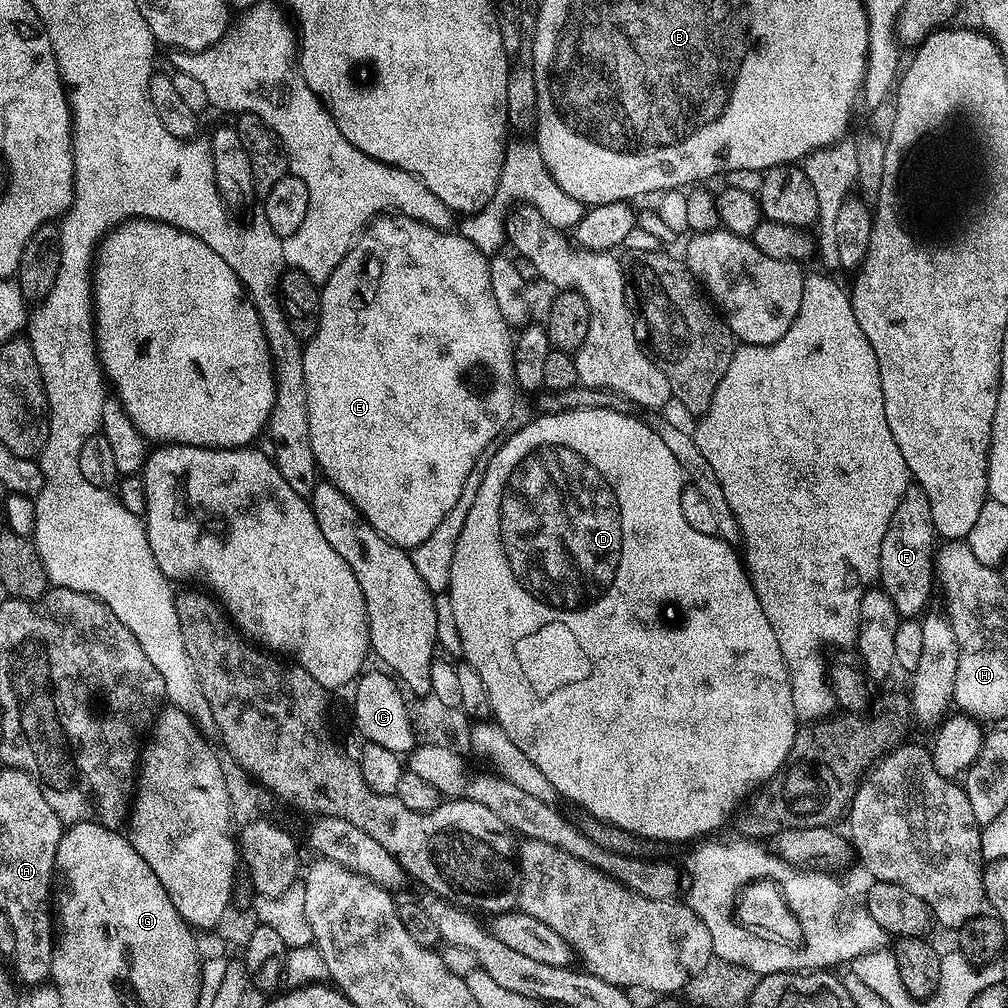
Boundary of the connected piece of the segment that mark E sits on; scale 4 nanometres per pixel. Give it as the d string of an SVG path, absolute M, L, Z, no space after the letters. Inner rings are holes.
M384 214L373 219L361 231L359 240L348 251L346 258L338 262L320 288L318 330L304 344L304 385L310 418L310 446L314 450L316 466L327 483L342 490L342 494L354 502L354 506L368 519L370 526L378 530L380 536L385 536L390 543L405 550L426 542L434 526L446 518L450 506L458 502L470 470L477 468L479 460L476 459L488 452L492 440L505 435L504 427L511 422L512 411L516 408L518 388L514 383L512 368L514 336L510 325L502 318L502 310L498 310L498 302L494 302L488 262L489 257L460 235L459 231L437 230L409 216ZM471 364L485 364L492 375L492 389L481 396L464 385L464 371Z

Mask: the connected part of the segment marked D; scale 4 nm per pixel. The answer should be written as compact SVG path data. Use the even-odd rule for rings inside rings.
M570 408L570 409L568 409L568 410L567 410L567 411L549 411L549 412L548 412L548 413L547 413L547 414L545 414L545 415L546 415L546 416L540 416L540 417L538 417L538 418L537 418L537 420L532 420L532 421L530 421L530 422L529 422L529 424L524 424L524 425L522 425L522 426L521 426L521 428L520 428L520 429L518 429L518 430L517 430L517 432L516 432L516 433L514 433L514 434L513 434L513 436L511 436L511 434L508 434L508 435L505 435L505 436L504 436L504 437L503 437L503 440L502 440L502 443L501 443L501 445L500 445L500 449L498 449L498 450L497 450L497 452L494 452L494 453L491 453L491 455L489 455L489 456L488 456L488 457L487 457L487 460L488 460L488 459L489 459L489 460L488 460L488 464L487 464L487 463L485 463L485 464L484 464L484 465L483 465L483 470L484 470L484 473L483 473L483 474L482 474L482 486L478 486L478 490L477 490L477 491L476 491L476 493L475 493L475 494L474 494L474 502L473 502L473 503L472 503L472 505L471 505L471 506L470 506L470 514L468 514L468 515L467 515L467 516L466 516L466 526L462 526L462 534L460 534L460 535L459 535L459 536L458 536L458 546L456 546L456 547L455 547L455 548L454 548L454 562L450 562L450 582L449 582L449 583L448 583L448 591L447 591L447 593L446 593L446 595L448 595L448 597L449 597L449 598L450 598L450 607L452 607L452 608L453 608L453 610L454 610L454 626L458 626L458 638L462 638L462 660L463 660L463 661L464 661L464 662L466 662L466 663L468 663L468 664L469 664L469 665L470 665L470 666L472 666L472 667L473 667L473 668L474 668L474 670L476 670L476 671L477 671L477 674L478 674L478 678L480 678L480 679L481 679L481 680L482 680L482 683L483 683L483 685L484 685L484 687L485 687L485 688L486 688L486 694L488 694L488 695L489 695L489 704L490 704L490 706L491 706L491 707L492 707L492 714L491 714L491 719L492 719L492 720L493 720L493 721L495 721L495 723L497 723L497 724L499 724L499 726L500 726L500 728L501 728L501 729L502 729L502 730L506 730L506 734L507 734L507 735L508 735L508 737L509 737L509 738L510 738L510 742L514 742L514 746L518 746L518 750L522 750L522 754L526 754L526 758L530 758L530 762L534 762L534 766L538 766L538 770L542 770L542 774L546 774L546 779L547 779L547 780L548 780L548 781L550 781L550 782L551 782L551 783L552 783L552 784L553 784L553 785L554 785L554 790L555 790L555 791L556 791L556 795L557 795L557 797L560 797L560 798L563 798L563 799L564 799L564 796L565 796L565 798L566 798L566 799L568 799L568 800L569 800L569 802L570 802L570 803L572 803L572 804L577 804L577 805L576 805L576 806L575 806L575 807L576 807L576 808L577 808L577 809L580 809L580 810L583 810L583 811L586 811L586 812L589 812L589 813L590 813L590 814L594 814L594 818L595 818L595 819L596 819L596 821L597 821L597 822L603 822L603 823L604 823L604 824L605 824L605 825L608 825L608 826L611 826L611 827L613 827L613 828L621 828L621 829L622 829L622 830L626 830L626 831L627 831L627 832L631 832L631 833L632 833L632 835L633 835L633 836L635 836L635 837L637 837L637 838L643 838L643 836L645 836L645 838L646 838L646 839L648 839L648 840L692 840L692 839L693 839L693 840L692 840L692 841L695 841L695 840L696 840L696 839L697 839L697 838L704 838L704 837L707 837L707 836L708 836L708 835L709 835L709 834L712 834L712 833L708 833L708 834L707 834L707 832L712 832L712 831L714 831L714 830L715 830L715 828L720 828L720 827L722 827L722 826L723 826L723 824L724 824L724 823L726 823L726 822L727 822L727 820L728 820L728 823L729 823L729 821L731 821L731 820L732 820L732 819L733 819L733 816L734 816L734 813L735 813L735 812L736 812L736 811L737 811L737 809L739 809L739 808L740 808L740 807L741 807L741 804L742 804L742 801L743 801L743 800L744 800L744 799L745 799L745 797L747 797L747 796L748 796L748 795L749 795L749 794L751 794L751 793L753 793L753 792L755 792L755 791L757 791L757 789L759 789L759 788L760 788L760 787L761 787L761 786L763 786L763 785L765 785L765 784L767 784L767 783L768 783L768 779L770 779L770 777L771 777L771 776L773 776L773 774L774 774L774 773L776 773L776 771L778 771L778 769L780 769L780 768L783 768L783 767L784 767L784 765L785 765L785 764L787 764L787 763L788 763L788 761L789 761L789 759L788 759L788 755L789 755L789 754L790 754L790 750L791 750L791 749L792 749L792 748L793 748L793 746L795 746L795 745L796 745L796 744L797 744L797 742L798 742L798 717L797 717L797 714L796 714L796 711L795 711L795 710L794 710L794 693L793 693L793 690L792 690L792 681L791 681L791 680L789 680L789 679L788 679L788 667L787 667L787 666L786 666L786 662L785 662L785 661L784 661L784 659L783 659L783 658L782 658L782 646L778 646L778 638L774 638L774 626L770 626L770 618L766 618L766 610L762 610L762 602L758 602L758 594L757 594L757 593L756 593L756 591L755 591L755 590L754 590L754 586L753 586L753 585L752 585L752 578L751 578L751 575L750 575L750 573L749 573L749 571L748 571L748 569L747 569L747 567L746 567L746 564L745 564L745 561L744 561L744 560L743 560L743 559L741 559L741 557L740 557L740 560L739 560L739 558L738 558L738 557L736 557L736 551L737 551L737 549L736 549L736 548L735 548L735 547L733 547L733 545L730 545L730 544L728 544L728 543L726 543L726 542L725 542L725 540L719 540L719 539L718 539L718 538L714 538L714 537L713 537L713 536L711 536L711 535L710 535L710 534L702 534L702 533L701 533L701 532L699 532L699 531L698 531L698 530L694 530L694 526L690 526L690 522L686 522L686 518L685 518L685 517L684 517L684 515L683 515L683 514L682 514L682 510L681 510L681 509L680 509L680 498L681 498L681 496L683 496L683 495L685 495L685 492L686 492L686 477L685 477L685 475L684 475L684 471L683 471L683 470L682 470L682 466L681 466L681 465L680 465L680 463L679 463L679 462L678 462L678 458L674 458L674 454L670 454L670 446L666 446L666 442L662 442L662 438L661 438L661 437L660 437L660 435L658 435L658 434L657 434L657 433L656 433L656 430L655 430L655 427L653 427L653 425L652 425L652 424L651 424L651 423L649 423L649 425L648 425L648 424L643 424L643 422L642 422L642 421L640 421L640 420L636 420L636 419L637 419L637 417L636 417L636 416L635 416L635 415L628 415L628 414L626 414L626 413L616 413L616 412L615 412L615 411L614 411L614 410L612 410L612 409L598 409L598 408Z

